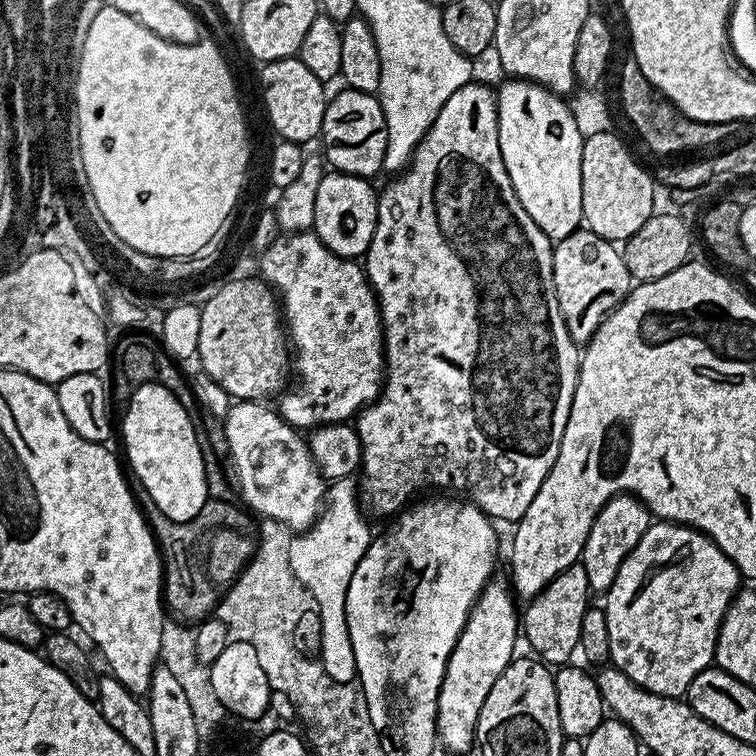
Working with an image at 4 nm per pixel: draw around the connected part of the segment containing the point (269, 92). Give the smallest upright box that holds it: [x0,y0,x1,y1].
[260,58,325,145]

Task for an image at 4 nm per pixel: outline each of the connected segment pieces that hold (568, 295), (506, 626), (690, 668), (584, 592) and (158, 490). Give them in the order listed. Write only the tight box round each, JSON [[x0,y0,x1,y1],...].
[[552,230,634,346],[436,578,518,752],[602,522,741,697],[522,562,590,666],[124,384,210,519]]

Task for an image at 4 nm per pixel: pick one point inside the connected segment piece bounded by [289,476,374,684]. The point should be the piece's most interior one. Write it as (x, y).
(323, 558)

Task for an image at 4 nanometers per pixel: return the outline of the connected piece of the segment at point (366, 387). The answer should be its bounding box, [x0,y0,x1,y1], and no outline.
[258,230,384,430]

